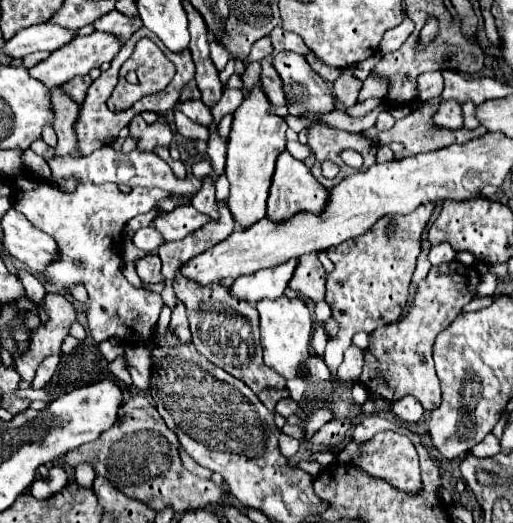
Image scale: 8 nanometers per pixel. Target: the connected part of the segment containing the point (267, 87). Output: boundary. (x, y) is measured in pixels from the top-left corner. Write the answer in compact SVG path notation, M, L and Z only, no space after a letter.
M261 62L261 76L259 76L259 88L269 98L271 106L285 106L285 94L281 88L281 78L275 72L275 68L269 62Z

